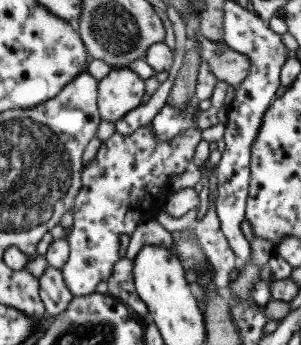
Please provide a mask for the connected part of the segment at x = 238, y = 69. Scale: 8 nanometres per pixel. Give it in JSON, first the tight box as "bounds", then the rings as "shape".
{"bounds":[208,48,249,85],"shape":[[[231,48],[208,54],[208,65],[211,73],[218,81],[226,81],[230,85],[238,85],[248,74],[249,58]]]}

